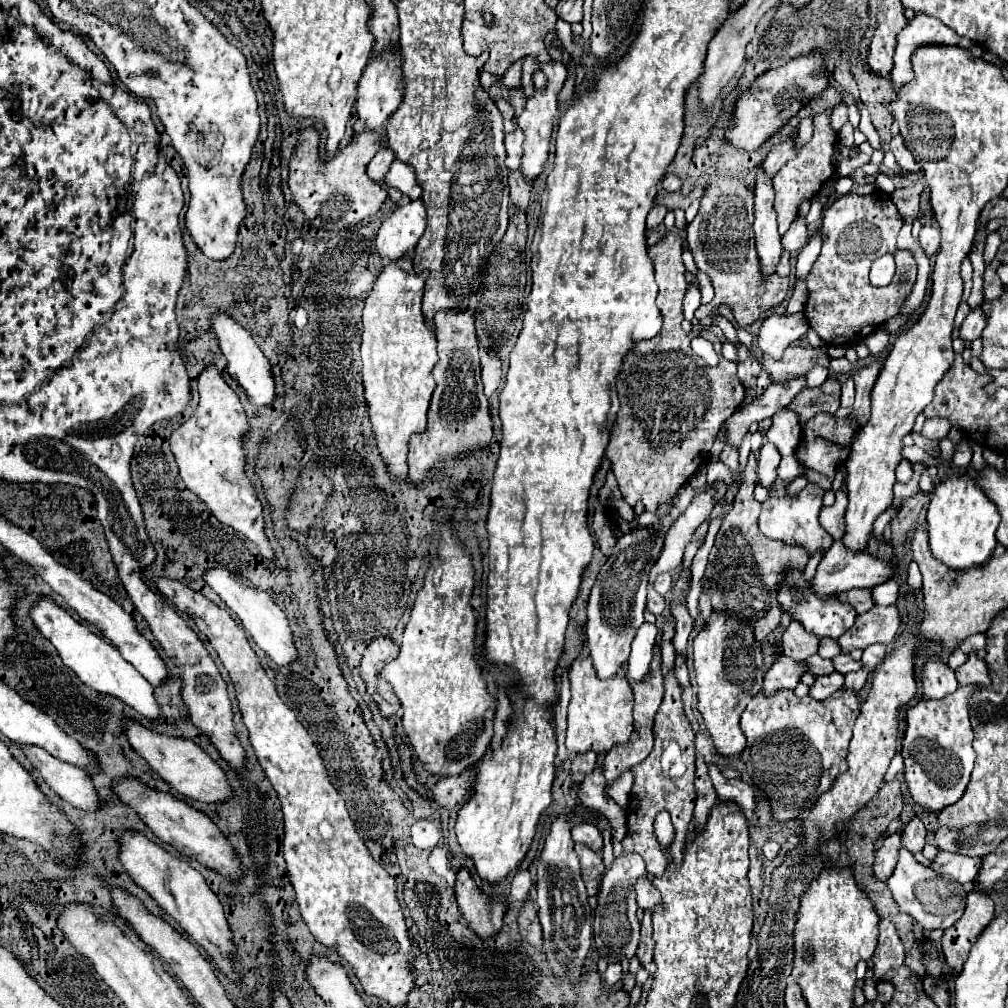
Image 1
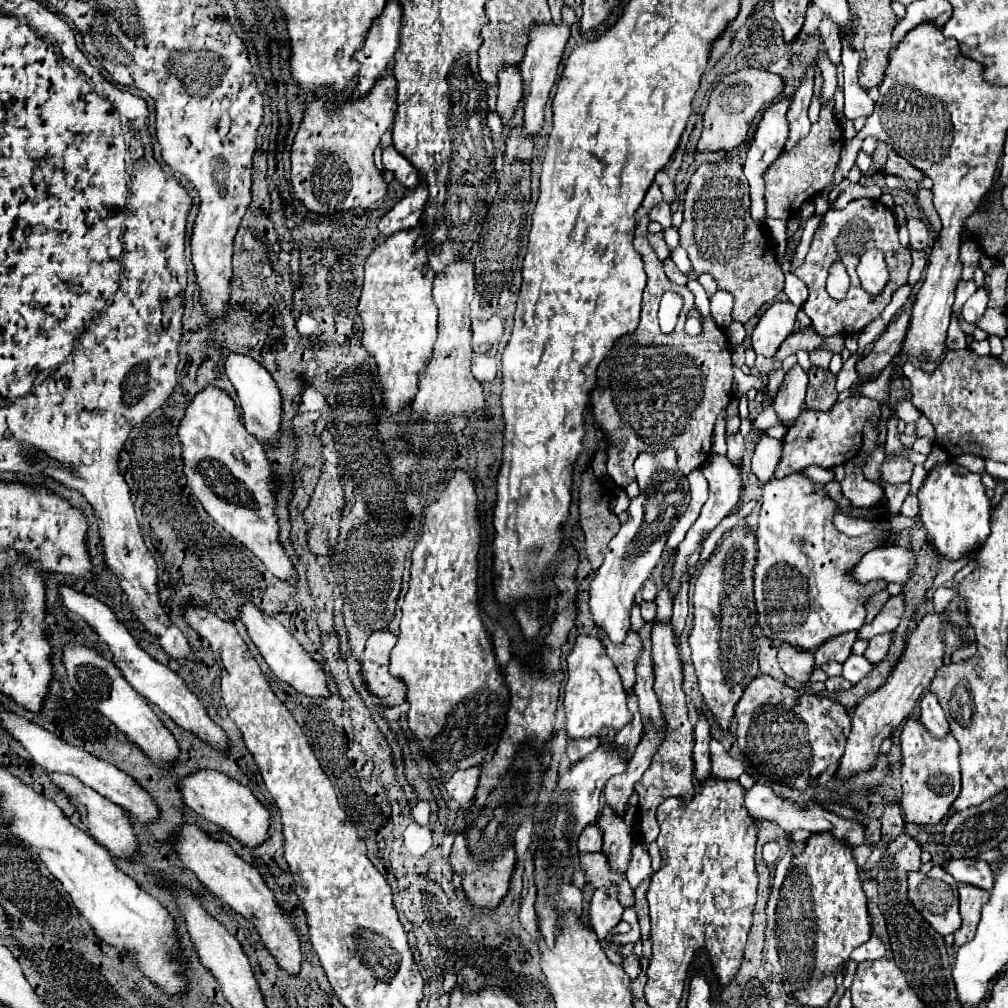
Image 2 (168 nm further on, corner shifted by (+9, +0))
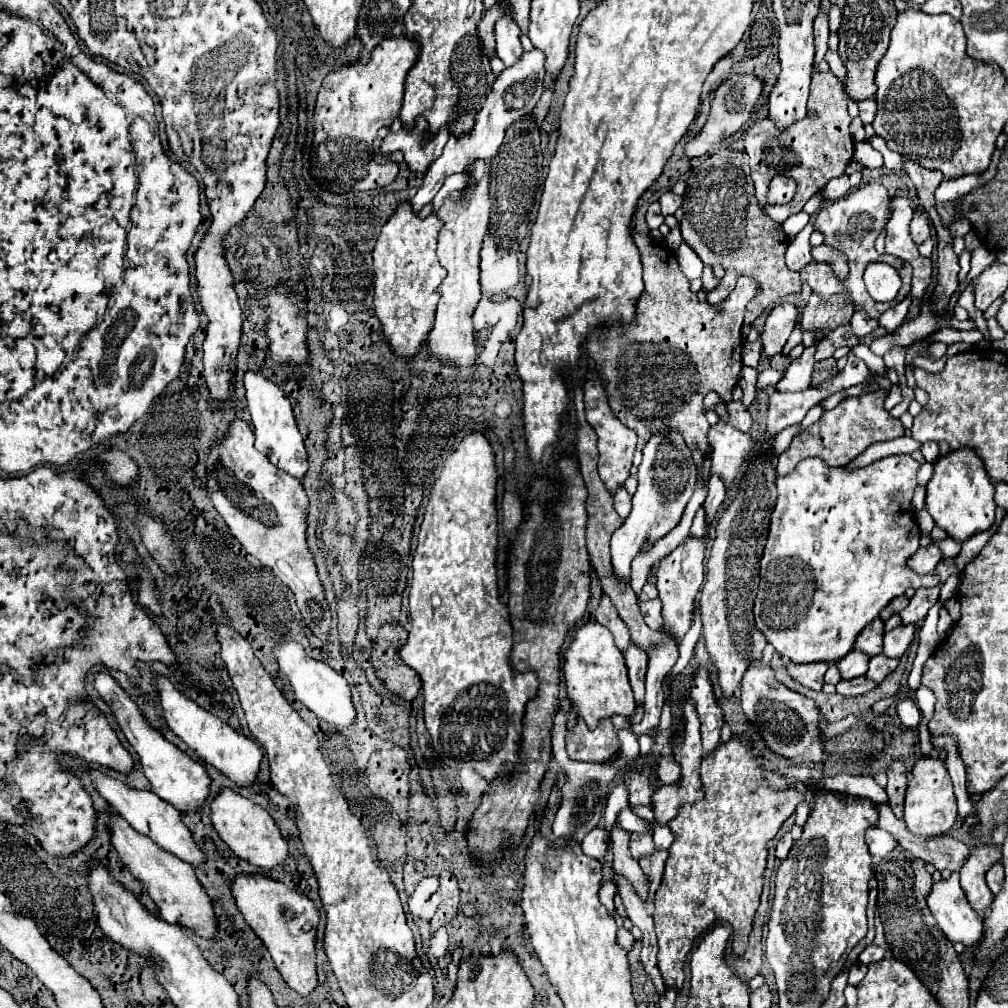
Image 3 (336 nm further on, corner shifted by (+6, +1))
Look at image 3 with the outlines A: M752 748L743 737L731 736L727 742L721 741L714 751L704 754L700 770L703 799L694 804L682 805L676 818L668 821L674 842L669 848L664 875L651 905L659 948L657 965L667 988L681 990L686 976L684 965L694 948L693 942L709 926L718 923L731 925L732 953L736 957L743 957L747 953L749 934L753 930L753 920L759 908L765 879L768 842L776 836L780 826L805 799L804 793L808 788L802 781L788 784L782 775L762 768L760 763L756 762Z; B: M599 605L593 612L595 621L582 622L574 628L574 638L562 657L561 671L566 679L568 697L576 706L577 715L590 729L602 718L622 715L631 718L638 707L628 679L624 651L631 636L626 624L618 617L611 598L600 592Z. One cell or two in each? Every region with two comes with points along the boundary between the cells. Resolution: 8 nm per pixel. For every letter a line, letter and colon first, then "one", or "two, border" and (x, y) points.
A: one
B: two, border (595, 621), (601, 623), (609, 631), (613, 637), (614, 644), (622, 653)

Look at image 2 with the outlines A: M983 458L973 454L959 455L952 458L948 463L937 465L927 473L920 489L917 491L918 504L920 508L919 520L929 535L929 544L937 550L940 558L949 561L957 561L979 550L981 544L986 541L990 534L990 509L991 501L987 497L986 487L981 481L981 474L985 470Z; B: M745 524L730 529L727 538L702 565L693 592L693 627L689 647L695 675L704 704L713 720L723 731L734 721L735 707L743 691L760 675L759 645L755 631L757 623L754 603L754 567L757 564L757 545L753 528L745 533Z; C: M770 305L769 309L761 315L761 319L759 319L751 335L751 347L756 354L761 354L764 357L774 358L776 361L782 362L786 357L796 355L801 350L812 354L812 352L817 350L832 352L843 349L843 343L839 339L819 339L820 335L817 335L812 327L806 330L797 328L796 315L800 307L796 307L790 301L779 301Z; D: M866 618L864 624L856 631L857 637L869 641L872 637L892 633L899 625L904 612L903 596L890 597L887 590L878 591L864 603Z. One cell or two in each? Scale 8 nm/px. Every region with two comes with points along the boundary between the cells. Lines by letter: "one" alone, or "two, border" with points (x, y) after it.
A: two, border (951, 460), (966, 468), (980, 474)
B: one
C: two, border (797, 328), (774, 352), (774, 357)
D: two, border (890, 597), (869, 622), (864, 622)

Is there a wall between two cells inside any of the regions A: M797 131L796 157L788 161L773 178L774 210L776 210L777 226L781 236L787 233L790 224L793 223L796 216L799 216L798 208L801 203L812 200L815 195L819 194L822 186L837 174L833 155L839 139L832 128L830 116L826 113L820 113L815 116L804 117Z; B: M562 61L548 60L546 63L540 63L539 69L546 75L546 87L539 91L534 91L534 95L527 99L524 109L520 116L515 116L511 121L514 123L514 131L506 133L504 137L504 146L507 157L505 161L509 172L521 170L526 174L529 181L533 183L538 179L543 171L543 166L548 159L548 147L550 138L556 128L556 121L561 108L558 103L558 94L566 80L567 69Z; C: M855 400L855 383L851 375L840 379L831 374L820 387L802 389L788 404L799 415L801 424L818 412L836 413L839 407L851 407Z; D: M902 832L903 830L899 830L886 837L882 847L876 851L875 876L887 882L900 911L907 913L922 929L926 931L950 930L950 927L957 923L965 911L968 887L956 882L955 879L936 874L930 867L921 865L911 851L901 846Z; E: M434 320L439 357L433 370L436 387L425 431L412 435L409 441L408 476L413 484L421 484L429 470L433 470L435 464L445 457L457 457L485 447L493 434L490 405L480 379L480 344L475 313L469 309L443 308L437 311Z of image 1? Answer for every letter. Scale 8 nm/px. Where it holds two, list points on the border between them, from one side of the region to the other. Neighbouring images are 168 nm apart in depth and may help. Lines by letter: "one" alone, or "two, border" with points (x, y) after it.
A: two, border (813, 116), (813, 133), (797, 154)
B: two, border (517, 116), (516, 121), (523, 137), (520, 160), (521, 169)
C: two, border (842, 379), (840, 382), (841, 406)
D: two, border (901, 846), (898, 851), (897, 862), (887, 881)
E: one

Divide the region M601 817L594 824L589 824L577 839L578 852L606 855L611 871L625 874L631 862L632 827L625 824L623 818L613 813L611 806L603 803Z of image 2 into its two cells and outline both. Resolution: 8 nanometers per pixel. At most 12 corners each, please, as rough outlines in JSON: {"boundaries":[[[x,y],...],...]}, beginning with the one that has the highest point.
{"boundaries":[[[603,803],[595,822],[611,871],[631,862],[632,827]],[[589,824],[577,839],[578,852],[602,849],[602,832]]]}

